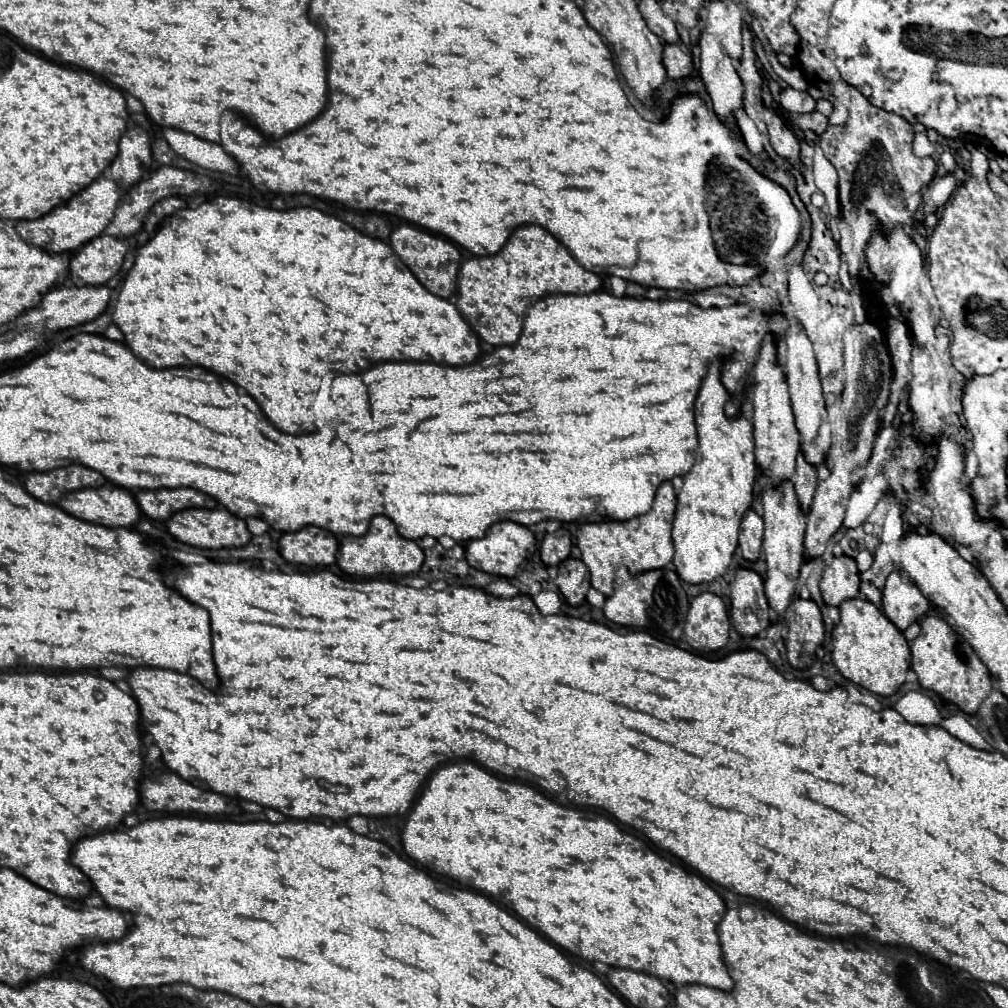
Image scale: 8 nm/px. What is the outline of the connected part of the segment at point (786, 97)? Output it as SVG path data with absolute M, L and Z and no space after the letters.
M787 87L781 92L780 106L788 113L811 113L817 107L817 101L807 91Z

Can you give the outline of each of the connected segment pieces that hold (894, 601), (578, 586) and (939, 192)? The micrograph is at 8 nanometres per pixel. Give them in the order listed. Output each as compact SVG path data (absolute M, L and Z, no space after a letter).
M895 569L883 587L881 611L889 621L905 631L913 621L919 621L929 611L929 599L915 587L915 581L901 569Z
M567 559L557 569L559 577L555 579L555 585L559 587L565 603L571 607L579 607L585 601L587 591L591 589L589 569L579 559Z
M947 173L945 177L941 177L941 179L937 179L937 181L933 181L933 183L929 185L929 195L931 195L937 203L945 203L945 201L949 199L951 191L955 189L955 185L957 185L955 173Z

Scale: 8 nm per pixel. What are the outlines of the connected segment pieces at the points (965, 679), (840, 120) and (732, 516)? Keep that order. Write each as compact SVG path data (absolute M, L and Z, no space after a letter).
M929 615L921 621L919 635L911 641L913 671L923 689L937 693L943 703L955 705L967 715L979 713L979 705L985 697L993 693L991 673L977 657L977 653L951 629L951 625L935 615Z
M824 94L823 97L829 100L834 106L834 111L829 116L829 124L844 125L849 117L847 108L832 95Z
M711 365L699 397L695 401L697 413L697 433L699 433L699 449L697 449L697 463L693 469L683 477L683 491L677 497L677 509L671 523L671 537L675 547L673 569L685 583L713 583L719 579L731 565L733 555L739 547L739 525L749 511L753 502L753 486L758 475L757 465L753 463L753 427L743 416L739 419L729 419L723 415L723 405L729 397L729 391L717 379L717 367Z

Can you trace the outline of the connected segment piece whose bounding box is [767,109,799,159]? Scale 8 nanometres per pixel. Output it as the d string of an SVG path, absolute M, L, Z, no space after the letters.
M771 109L771 121L767 125L767 135L773 151L777 155L787 155L789 159L795 159L799 153L799 141L795 133L785 125L785 121Z

